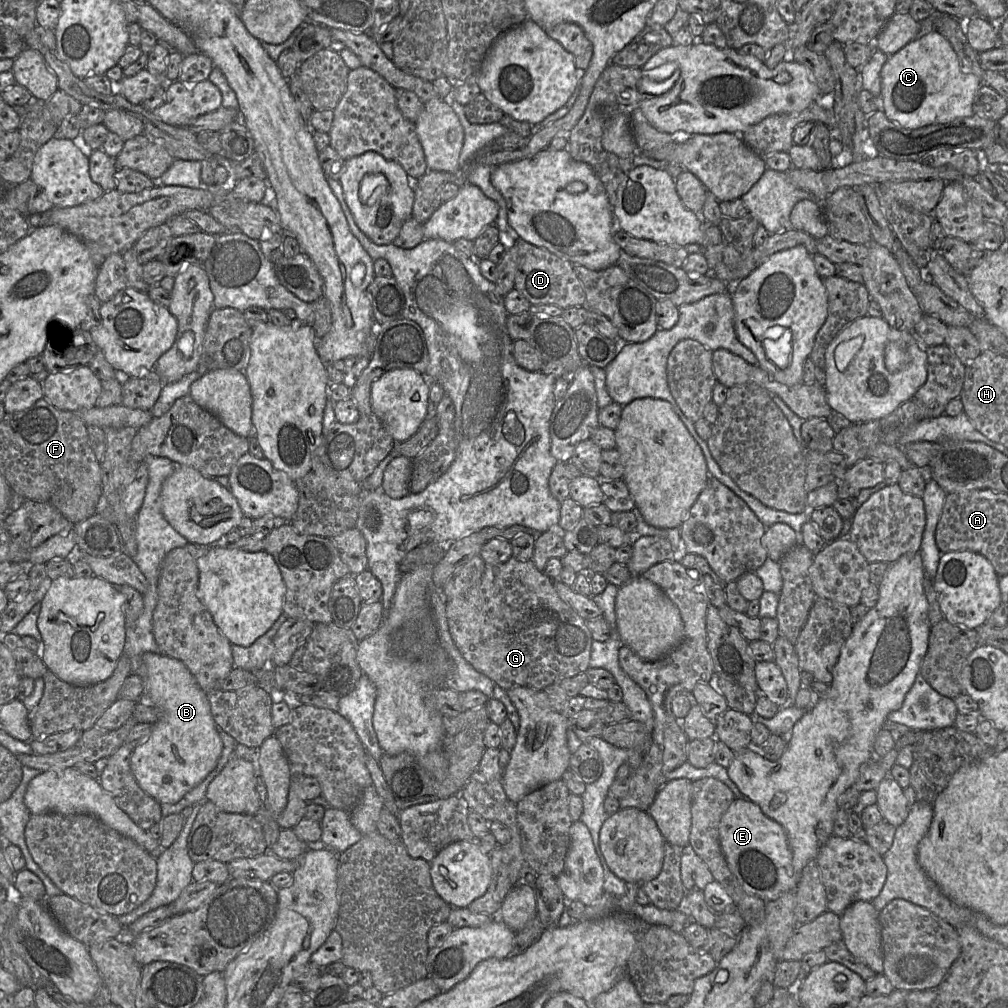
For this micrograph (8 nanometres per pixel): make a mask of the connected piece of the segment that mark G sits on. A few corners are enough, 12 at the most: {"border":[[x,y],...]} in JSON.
{"border":[[532,560],[447,599],[464,659],[504,690],[589,668],[587,620]]}

